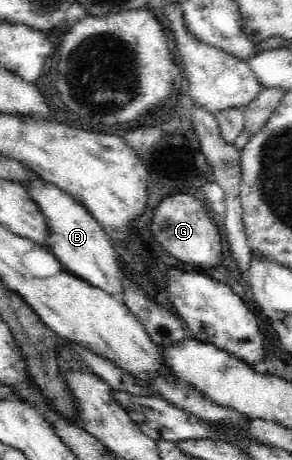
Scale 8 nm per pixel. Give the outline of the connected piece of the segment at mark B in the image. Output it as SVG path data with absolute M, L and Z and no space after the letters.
M44 180L33 181L31 185L27 185L27 189L31 198L39 206L41 214L47 218L51 235L46 245L51 250L51 254L55 255L64 269L76 277L122 300L124 289L122 273L116 261L118 251L113 251L115 246L109 243L105 231L89 214L89 211L76 203L71 195Z

